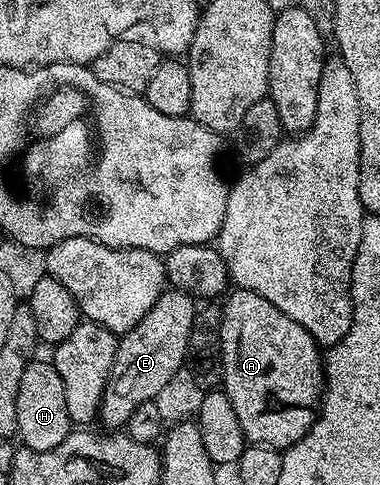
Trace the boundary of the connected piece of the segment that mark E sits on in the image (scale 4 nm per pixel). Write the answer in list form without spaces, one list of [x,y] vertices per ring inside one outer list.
[[[166,289],[159,296],[159,300],[155,300],[155,304],[151,304],[151,312],[147,312],[147,316],[143,316],[143,320],[139,320],[139,324],[135,324],[135,328],[131,328],[118,337],[115,360],[111,364],[111,372],[107,376],[107,388],[103,388],[99,413],[100,425],[105,425],[102,427],[124,427],[131,412],[135,412],[135,408],[139,408],[139,404],[154,401],[159,396],[159,392],[166,387],[167,382],[171,380],[171,376],[174,376],[175,372],[186,365],[185,353],[191,332],[191,316],[194,305],[194,299],[184,290]]]

